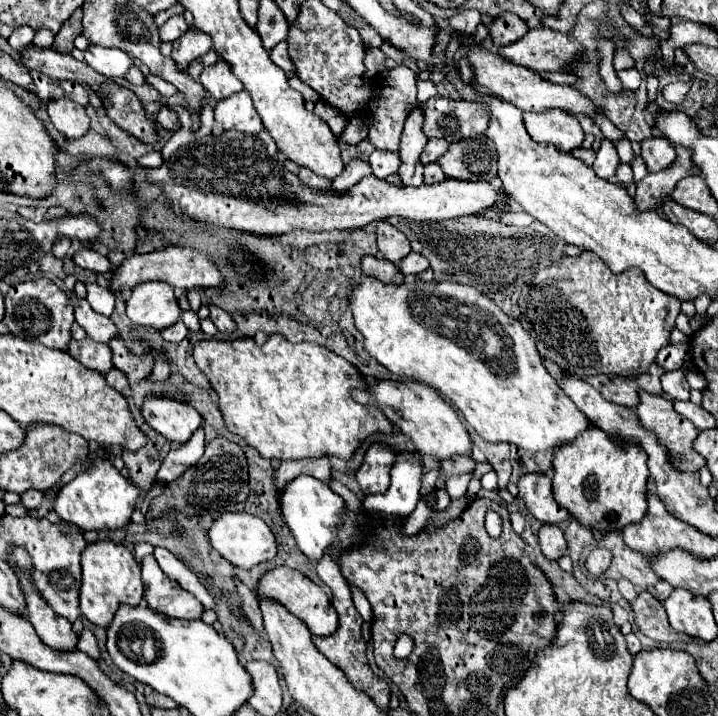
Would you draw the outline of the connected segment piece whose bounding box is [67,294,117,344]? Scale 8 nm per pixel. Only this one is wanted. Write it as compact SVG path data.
M67 294L69 296L69 302L75 310L75 322L87 332L89 338L93 338L95 342L109 342L115 334L117 334L117 328L115 324L107 318L107 316L101 316L97 314L89 304L87 300L83 298L77 298L75 294Z

